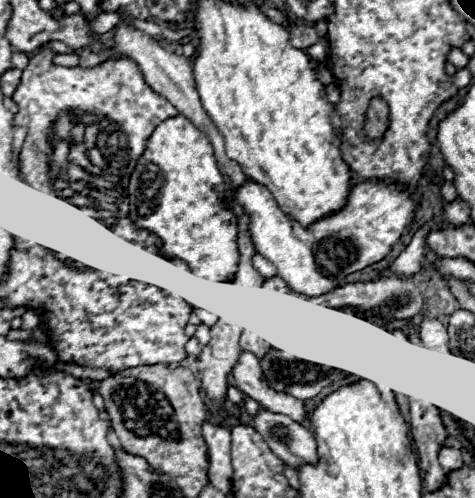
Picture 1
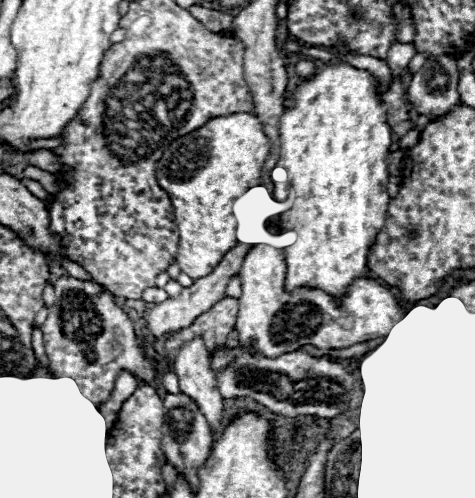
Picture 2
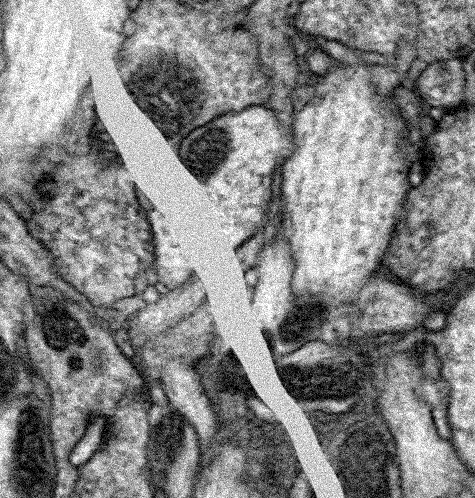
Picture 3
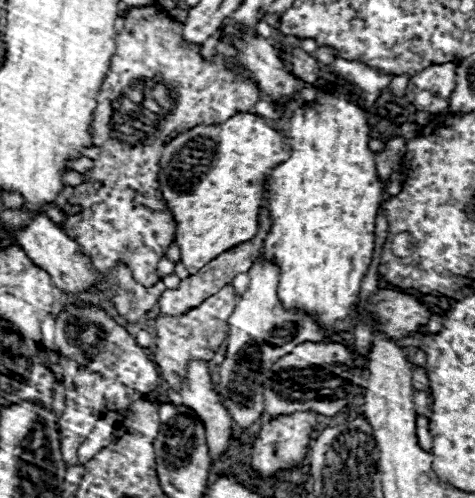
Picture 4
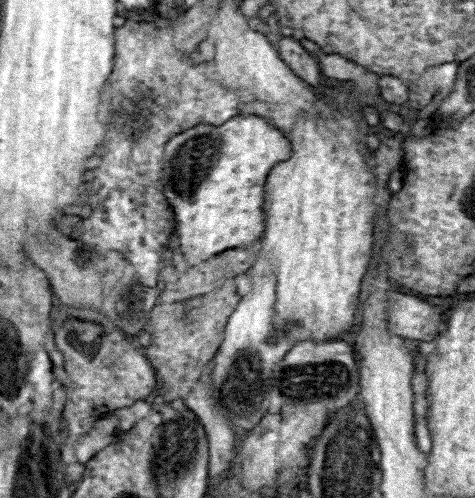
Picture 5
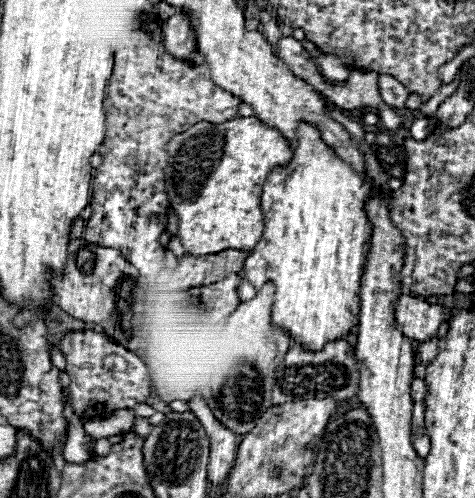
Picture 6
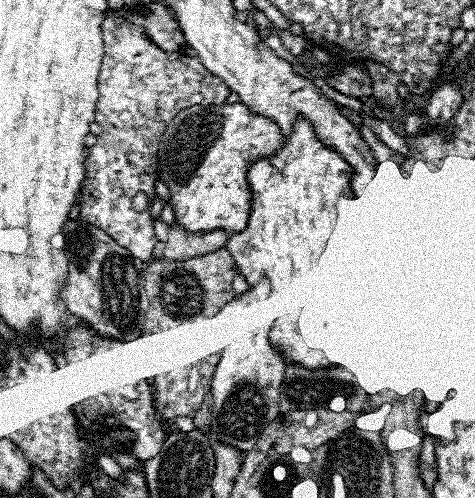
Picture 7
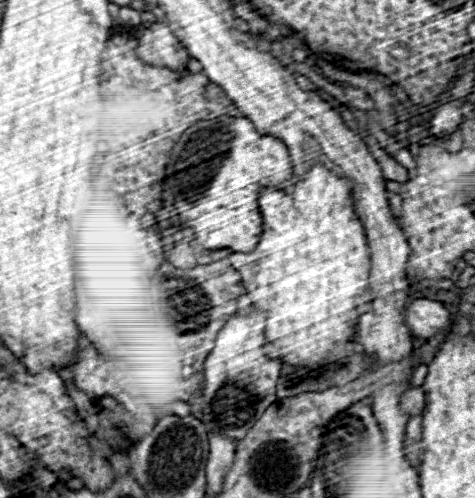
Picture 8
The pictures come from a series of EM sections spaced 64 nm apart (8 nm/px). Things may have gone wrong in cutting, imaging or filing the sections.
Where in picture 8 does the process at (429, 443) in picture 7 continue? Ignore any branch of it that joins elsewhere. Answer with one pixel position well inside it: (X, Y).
(413, 436)

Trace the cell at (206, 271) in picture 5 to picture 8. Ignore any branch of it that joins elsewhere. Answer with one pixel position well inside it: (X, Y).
(188, 253)

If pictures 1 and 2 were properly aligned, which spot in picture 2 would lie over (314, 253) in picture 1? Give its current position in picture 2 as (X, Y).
(281, 307)

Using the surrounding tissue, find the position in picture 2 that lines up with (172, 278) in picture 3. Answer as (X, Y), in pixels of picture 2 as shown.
(194, 268)

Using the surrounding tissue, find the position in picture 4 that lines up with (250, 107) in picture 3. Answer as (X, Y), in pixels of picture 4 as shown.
(236, 114)

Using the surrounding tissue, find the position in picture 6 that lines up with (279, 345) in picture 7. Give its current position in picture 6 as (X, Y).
(276, 338)

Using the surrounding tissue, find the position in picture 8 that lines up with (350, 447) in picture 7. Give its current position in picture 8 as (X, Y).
(342, 428)

